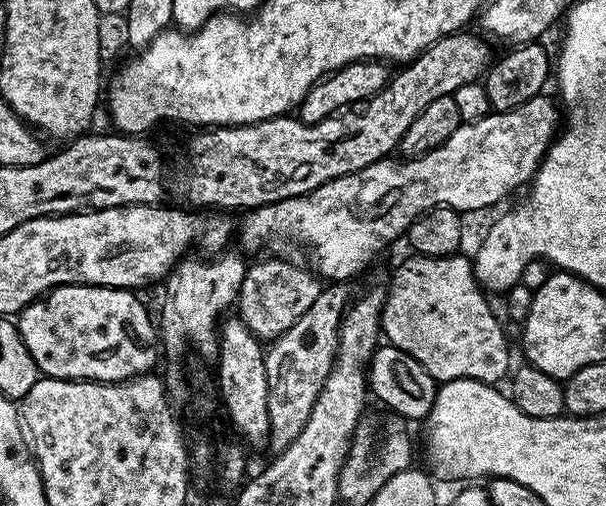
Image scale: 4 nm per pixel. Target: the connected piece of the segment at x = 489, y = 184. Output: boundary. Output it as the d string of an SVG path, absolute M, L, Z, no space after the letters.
M542 93L531 97L531 101L527 101L523 105L519 105L510 111L493 111L485 115L482 119L477 119L474 123L469 121L462 122L459 129L455 129L455 133L451 133L451 137L447 137L447 141L443 145L439 145L435 149L431 149L426 155L406 158L405 163L392 163L392 158L386 157L380 159L378 163L367 165L367 169L359 169L355 173L347 173L343 177L335 177L335 181L327 181L327 185L319 185L319 189L315 189L309 195L300 195L299 197L291 197L284 199L278 203L268 203L262 207L255 207L244 212L245 220L241 223L241 243L249 251L257 251L260 247L268 245L272 239L286 239L289 243L309 243L309 247L313 250L315 258L321 262L321 271L319 275L325 281L349 281L356 271L361 270L379 251L383 250L388 243L393 243L397 238L404 236L408 232L410 225L417 220L420 215L424 215L426 211L431 211L435 207L449 207L452 211L462 212L471 209L480 209L483 206L494 205L500 199L508 199L513 195L512 191L516 187L524 188L526 184L532 180L537 173L537 168L544 161L546 153L553 140L559 135L559 107L556 102L553 103L548 99L548 94Z

